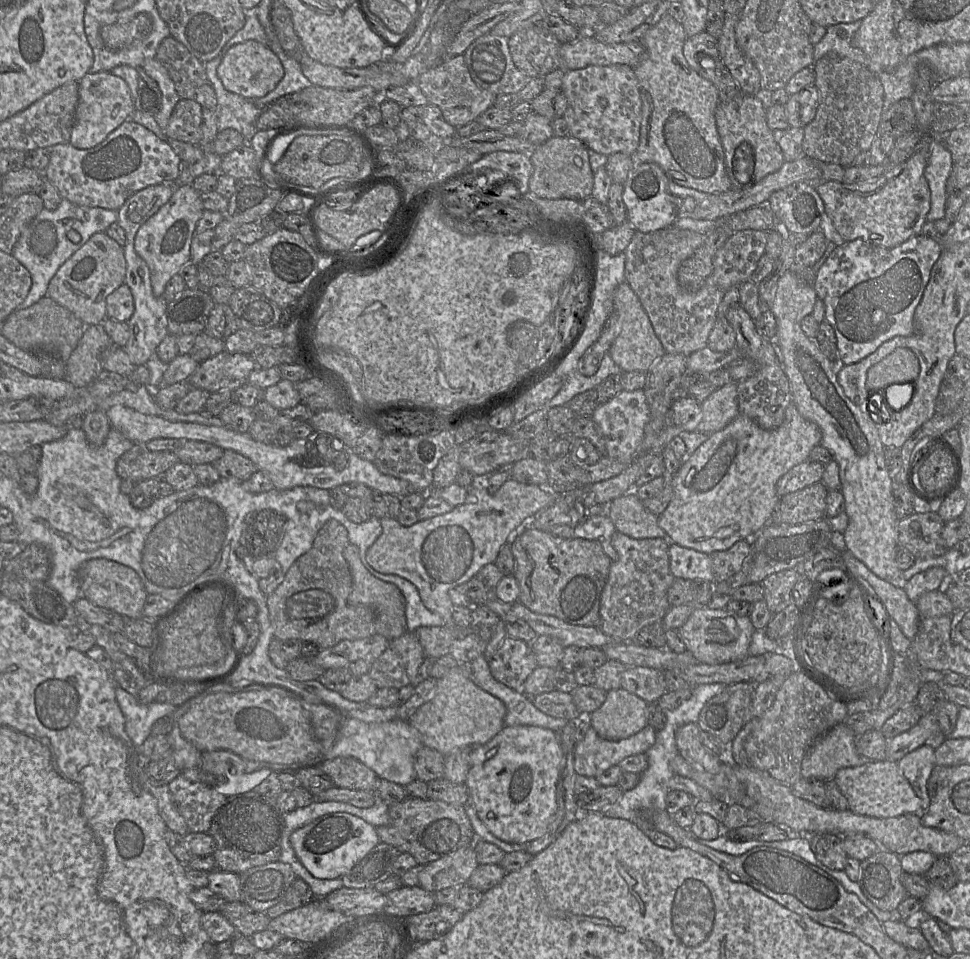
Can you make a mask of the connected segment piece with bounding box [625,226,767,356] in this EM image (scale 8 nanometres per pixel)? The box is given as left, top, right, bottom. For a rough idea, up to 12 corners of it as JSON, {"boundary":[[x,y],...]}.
{"boundary":[[636,231],[625,281],[665,353],[708,346],[724,295],[750,280],[767,231],[734,232],[697,292],[678,269],[706,235]]}

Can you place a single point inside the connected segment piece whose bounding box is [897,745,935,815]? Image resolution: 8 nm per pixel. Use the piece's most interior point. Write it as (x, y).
(916, 766)

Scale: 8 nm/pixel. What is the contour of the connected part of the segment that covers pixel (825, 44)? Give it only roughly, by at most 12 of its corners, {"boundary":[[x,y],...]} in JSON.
{"boundary":[[861,21],[826,28],[814,46],[814,63],[834,52],[865,66],[874,65],[852,45]]}

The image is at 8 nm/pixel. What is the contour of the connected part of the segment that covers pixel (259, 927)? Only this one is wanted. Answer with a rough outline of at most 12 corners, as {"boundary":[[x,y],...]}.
{"boundary":[[241,901],[219,912],[237,931],[251,937],[268,929],[270,918]]}

